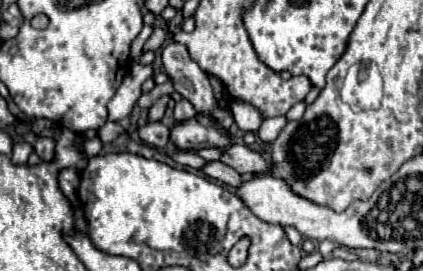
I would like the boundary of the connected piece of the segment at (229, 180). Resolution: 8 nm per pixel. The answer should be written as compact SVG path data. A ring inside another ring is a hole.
M210 161L206 167L204 167L204 173L210 175L212 179L218 179L230 187L240 187L242 185L242 179L240 179L240 173L236 173L232 167L226 167L224 163L218 163L218 161Z

